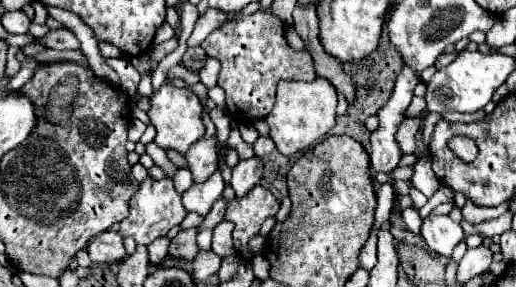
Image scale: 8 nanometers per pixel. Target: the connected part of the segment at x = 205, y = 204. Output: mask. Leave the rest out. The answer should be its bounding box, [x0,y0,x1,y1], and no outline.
[182,170,224,216]

